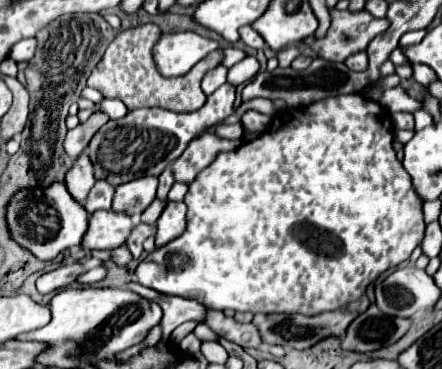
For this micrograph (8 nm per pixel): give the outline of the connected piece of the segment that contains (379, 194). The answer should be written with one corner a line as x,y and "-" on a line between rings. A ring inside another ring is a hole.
345,94
335,98
323,98
319,102
313,102
303,108
287,108
275,112
271,124
263,134
259,134
255,140
243,142
233,152
219,154
205,170
199,174
185,194
187,204
187,230
159,248
155,254
149,254
135,270
135,282
153,288
163,294
171,296
183,296
183,298
195,298
205,308
213,310
225,310
231,308
235,312
263,312
263,314
303,314
303,316
315,316
327,310
343,308
355,300
359,300
367,286
385,270
395,268
397,264
409,260
411,252
421,244
423,240
423,212
421,212
421,198
417,196
411,176
405,172
401,162
395,156
393,150
393,130
387,112
377,104
375,100
367,100
363,94

